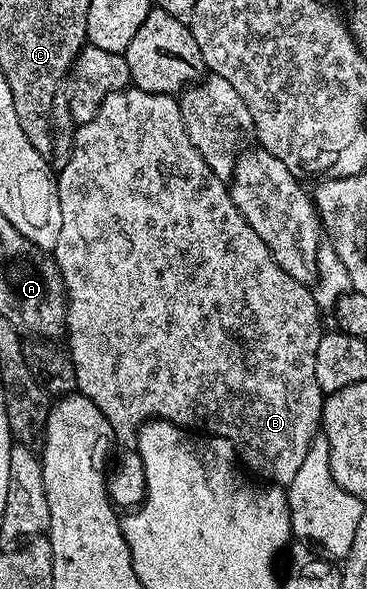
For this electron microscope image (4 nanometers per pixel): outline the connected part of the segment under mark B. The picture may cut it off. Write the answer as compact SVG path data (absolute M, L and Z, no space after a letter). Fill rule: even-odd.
M128 86L121 89L120 92L109 94L105 98L105 102L101 102L101 110L97 110L97 118L93 118L93 122L85 122L76 127L73 154L69 158L69 162L65 162L65 166L58 169L57 172L59 197L61 198L61 234L57 238L57 246L53 249L54 258L61 270L61 278L67 291L67 326L65 329L67 344L65 343L65 348L70 355L77 374L76 389L82 396L89 398L89 402L93 402L93 406L97 406L97 410L101 410L101 414L105 414L105 418L111 427L111 435L118 443L120 440L123 444L134 445L139 435L139 429L147 421L168 420L170 424L177 424L181 428L198 430L203 434L220 436L230 440L235 445L242 467L248 473L256 472L260 476L256 476L260 481L270 482L275 486L286 486L293 482L293 478L297 478L297 470L301 470L301 462L305 462L305 454L309 452L309 446L316 436L320 435L323 423L323 401L325 399L325 393L321 390L321 386L317 386L317 378L315 377L317 374L317 346L323 337L325 325L319 321L321 310L315 301L314 291L310 287L306 288L303 285L314 285L319 278L317 254L321 247L321 241L319 241L319 236L321 240L321 225L319 214L315 210L315 201L309 195L308 189L306 192L299 185L298 178L300 179L292 168L285 166L285 162L281 162L281 158L273 158L273 154L269 154L264 148L247 146L240 151L238 158L235 160L235 169L229 181L229 187L231 187L230 196L227 193L228 185L221 178L217 178L217 174L213 174L213 170L209 170L209 166L205 166L205 158L201 158L201 154L197 154L197 146L193 146L193 142L189 142L189 134L185 134L185 122L181 118L179 101L174 95L153 94L134 86Z

